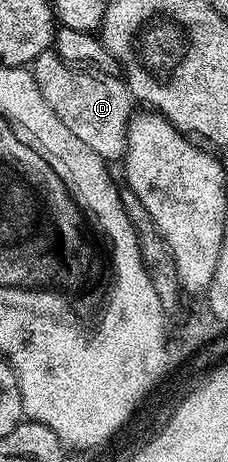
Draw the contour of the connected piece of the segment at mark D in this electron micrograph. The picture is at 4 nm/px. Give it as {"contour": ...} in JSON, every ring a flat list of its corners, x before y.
{"contour":[[54,50,38,54,38,58,30,65,30,71,42,98,46,98,46,106,50,106,50,110,54,110,58,118,62,118,66,130,70,130,74,138,86,142,86,146,90,146,90,150,94,150,94,154,98,154,105,162,119,161,123,157,128,119,133,114,134,101,131,92,128,91,128,85,119,75,99,70,92,73,87,67,69,64]]}

